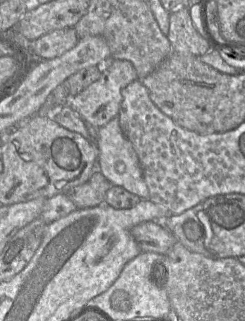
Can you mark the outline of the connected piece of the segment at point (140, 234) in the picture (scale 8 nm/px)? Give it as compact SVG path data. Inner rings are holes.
M146 221L135 225L131 234L142 252L166 254L177 238L168 231L162 222Z

